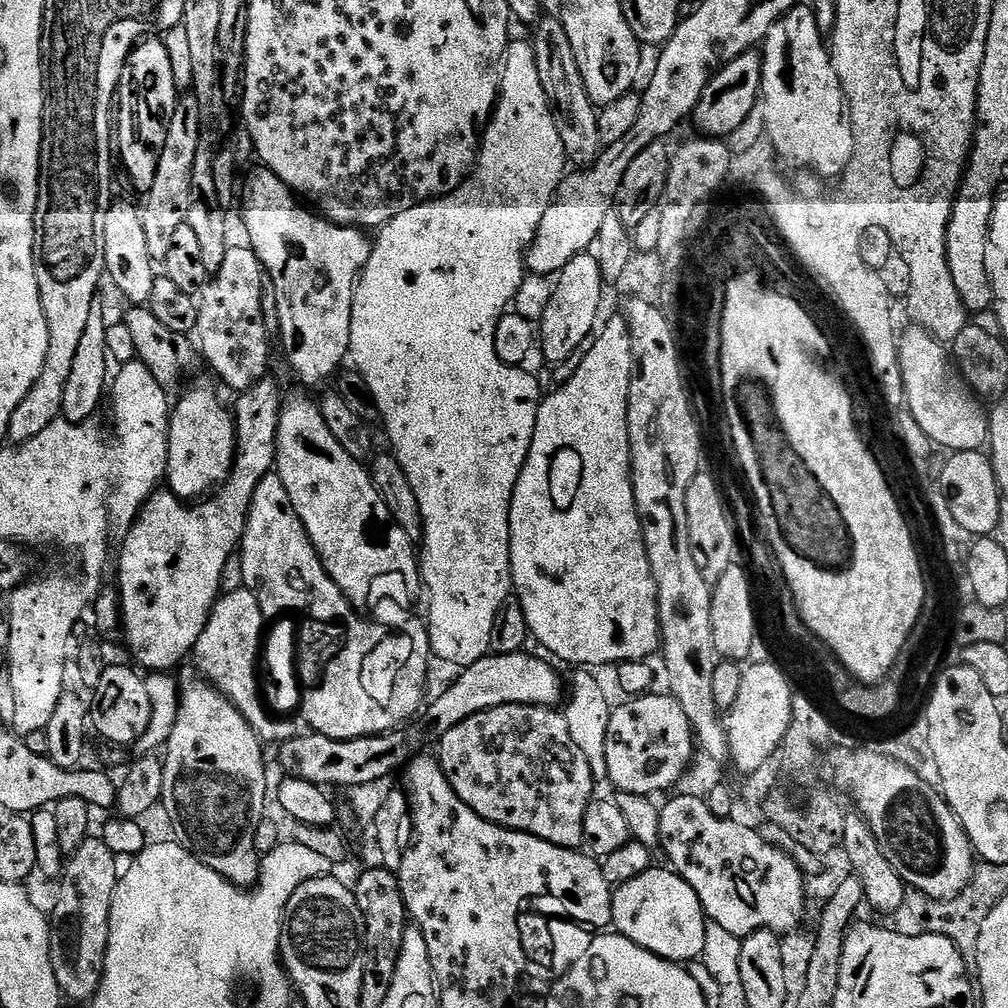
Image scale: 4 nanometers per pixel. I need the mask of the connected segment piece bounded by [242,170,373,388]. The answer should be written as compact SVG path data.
M259 170L260 172L256 172L252 176L252 185L248 188L248 197L243 197L242 200L242 206L244 202L244 228L246 231L248 231L248 240L247 243L250 245L250 247L256 251L258 254L258 258L262 262L262 266L264 267L264 271L266 273L267 279L270 281L270 286L275 290L276 292L276 305L278 306L278 318L280 319L280 331L278 333L278 339L281 340L282 343L284 343L284 352L286 355L288 355L288 364L290 367L293 368L294 371L296 371L296 376L298 379L301 380L302 383L305 384L308 388L316 388L319 386L319 384L324 384L327 382L328 379L331 378L332 375L335 374L336 371L340 368L340 363L343 362L343 360L347 361L349 359L350 353L348 351L348 347L350 346L350 318L352 317L352 303L354 302L354 294L356 293L356 285L359 281L360 274L363 272L364 267L366 266L366 262L370 258L370 254L372 253L372 245L373 241L371 239L367 240L365 233L361 231L361 229L358 228L349 228L342 224L333 224L332 221L324 219L323 215L317 214L315 211L307 212L306 209L303 208L305 205L301 203L299 199L294 195L291 188L288 188L284 185L282 182L282 178L278 178L278 174L274 174L273 172L269 172L267 170Z

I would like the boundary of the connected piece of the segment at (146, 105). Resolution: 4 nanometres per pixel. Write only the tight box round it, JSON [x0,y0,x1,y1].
[114,38,178,194]

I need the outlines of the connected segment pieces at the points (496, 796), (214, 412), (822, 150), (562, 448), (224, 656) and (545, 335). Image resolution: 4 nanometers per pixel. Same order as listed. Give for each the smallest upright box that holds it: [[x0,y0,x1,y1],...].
[[438,704,598,850],[167,388,236,502],[760,3,856,177],[510,314,662,666],[194,586,276,741],[538,254,606,364]]

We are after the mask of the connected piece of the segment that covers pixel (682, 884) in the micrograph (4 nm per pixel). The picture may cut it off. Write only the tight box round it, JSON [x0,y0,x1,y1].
[611,866,708,962]

